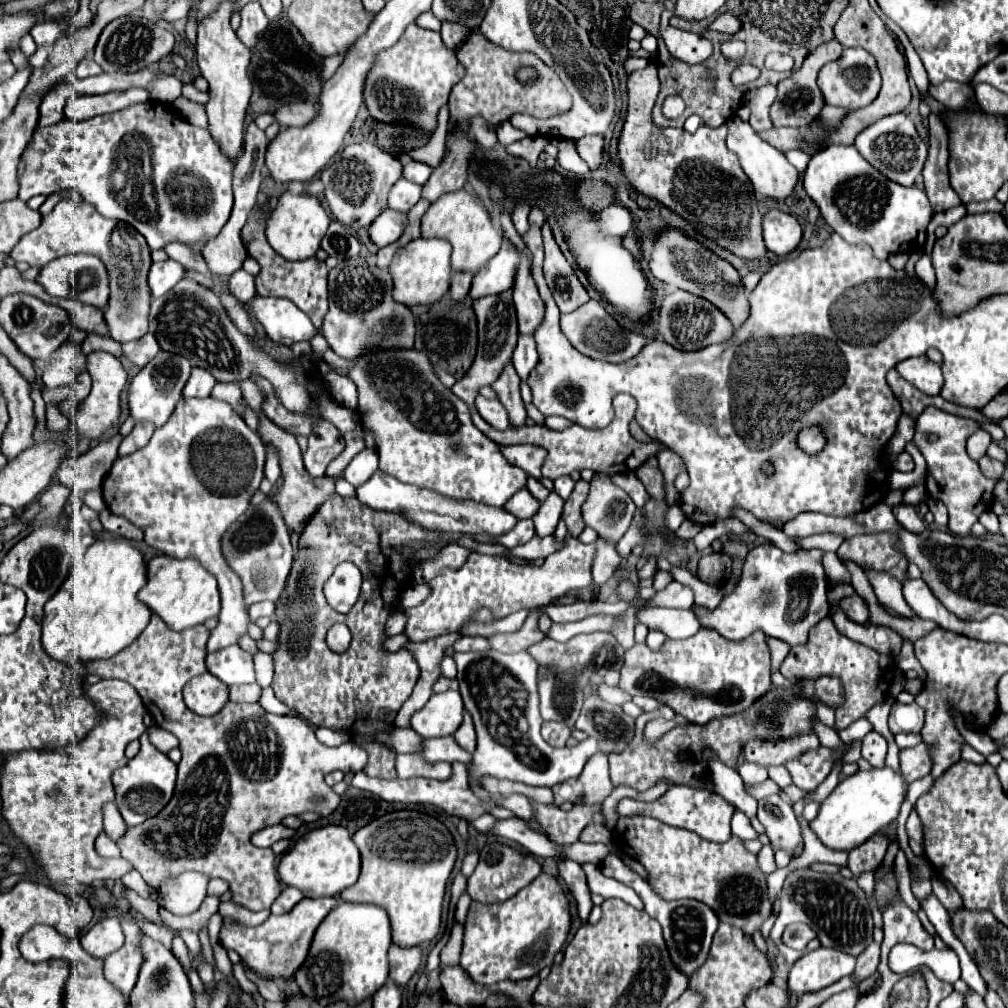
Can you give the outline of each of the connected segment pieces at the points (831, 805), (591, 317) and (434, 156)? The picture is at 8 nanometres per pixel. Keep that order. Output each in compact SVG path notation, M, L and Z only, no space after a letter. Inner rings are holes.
M889 767L857 771L855 775L839 781L833 793L821 803L817 817L809 825L825 847L833 851L851 851L853 847L865 843L871 835L885 829L891 821L897 819L905 789L907 785L901 773L895 773Z
M595 299L587 301L579 309L575 309L573 313L561 315L561 331L579 353L583 353L591 359L603 359L609 363L623 363L631 357L635 357L643 349L643 345L647 343L647 339L643 335L625 331L621 325L617 325L617 321Z
M447 107L441 109L439 113L439 125L437 125L437 131L433 133L433 137L429 139L429 143L421 149L409 149L409 151L401 151L399 155L407 155L411 159L417 159L421 163L427 163L431 167L437 167L441 163L441 157L443 157L443 145L445 143L445 135L447 135Z

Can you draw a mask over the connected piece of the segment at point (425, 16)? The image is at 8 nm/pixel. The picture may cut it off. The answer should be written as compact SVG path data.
M431 11L429 13L421 13L421 17L417 17L417 25L425 27L425 29L433 29L433 31L441 29L441 21L437 21Z

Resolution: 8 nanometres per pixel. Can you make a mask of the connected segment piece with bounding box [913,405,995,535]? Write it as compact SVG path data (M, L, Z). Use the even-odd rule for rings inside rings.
M925 407L923 413L917 419L915 427L915 445L921 449L925 461L927 461L927 491L931 497L945 503L949 511L949 531L955 535L969 535L971 525L979 519L979 513L991 503L993 499L993 487L995 481L987 479L979 465L967 455L965 441L971 433L975 433L981 425L973 419L963 419L951 413L945 413L937 407ZM935 433L937 443L929 443L927 435ZM981 507L981 511L977 509Z

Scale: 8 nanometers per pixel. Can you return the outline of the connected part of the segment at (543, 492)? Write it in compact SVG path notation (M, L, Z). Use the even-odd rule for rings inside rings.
M529 477L529 481L527 481L527 489L529 489L529 493L537 499L537 501L545 501L547 499L547 495L549 495L549 489L545 489L537 479L533 479L533 477Z

